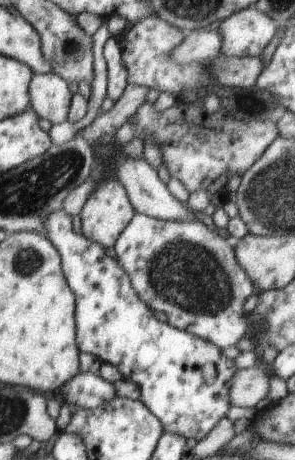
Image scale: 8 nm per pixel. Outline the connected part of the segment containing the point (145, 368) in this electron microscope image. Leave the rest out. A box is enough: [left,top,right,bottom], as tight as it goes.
[43,209,237,441]

